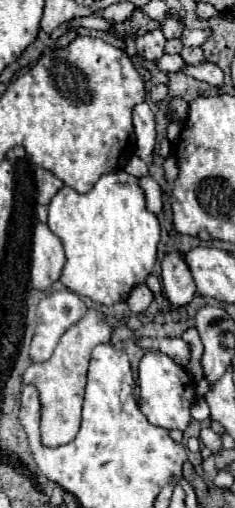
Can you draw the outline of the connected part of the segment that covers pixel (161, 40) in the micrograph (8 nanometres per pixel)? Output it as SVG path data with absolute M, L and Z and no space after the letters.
M161 30L147 32L137 38L137 54L145 60L157 60L163 56L165 42L167 42L167 38L163 36Z

